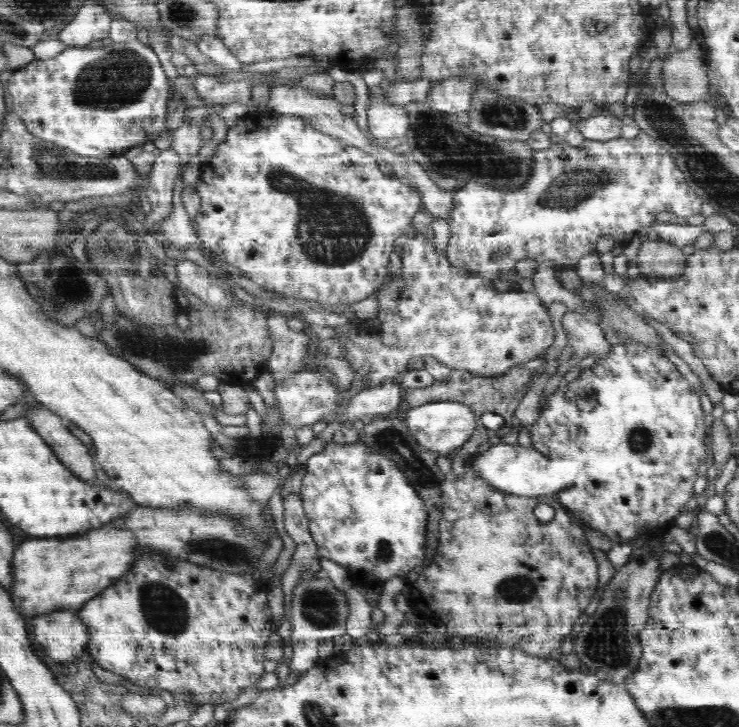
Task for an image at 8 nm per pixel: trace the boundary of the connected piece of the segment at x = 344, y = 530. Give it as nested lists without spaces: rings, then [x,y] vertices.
[[[360,440],[352,445],[330,442],[322,452],[310,454],[305,469],[299,497],[319,556],[352,572],[374,573],[382,583],[394,576],[406,579],[408,572],[428,562],[424,551],[428,518],[425,501],[394,460],[368,449]]]

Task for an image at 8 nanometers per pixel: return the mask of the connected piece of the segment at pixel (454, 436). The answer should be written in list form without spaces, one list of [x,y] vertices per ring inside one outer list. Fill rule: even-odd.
[[[452,400],[428,402],[422,406],[410,408],[404,420],[410,428],[410,434],[418,440],[418,445],[423,452],[436,453],[444,457],[464,447],[468,438],[475,435],[477,428],[474,411],[468,405]]]

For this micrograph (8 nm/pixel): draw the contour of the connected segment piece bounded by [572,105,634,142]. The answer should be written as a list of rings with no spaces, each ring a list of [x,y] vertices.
[[[633,105],[617,108],[610,112],[603,112],[600,116],[577,121],[572,126],[582,131],[584,138],[606,142],[622,136],[622,125],[626,120],[631,120],[634,115]]]

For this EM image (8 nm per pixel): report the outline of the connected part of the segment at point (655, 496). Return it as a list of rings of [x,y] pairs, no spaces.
[[[627,343],[612,345],[612,353],[606,358],[595,362],[592,368],[586,369],[572,380],[563,384],[547,400],[548,405],[541,410],[538,418],[529,428],[532,439],[532,449],[547,456],[552,462],[559,460],[565,467],[566,474],[570,475],[571,485],[559,490],[556,495],[560,504],[569,510],[574,519],[585,524],[592,530],[599,530],[610,538],[612,544],[628,543],[639,537],[652,535],[662,524],[673,524],[675,518],[686,506],[693,505],[694,482],[698,478],[698,468],[706,460],[704,417],[700,399],[694,393],[690,384],[678,372],[676,365],[658,351],[656,347],[644,347],[642,343]]]

